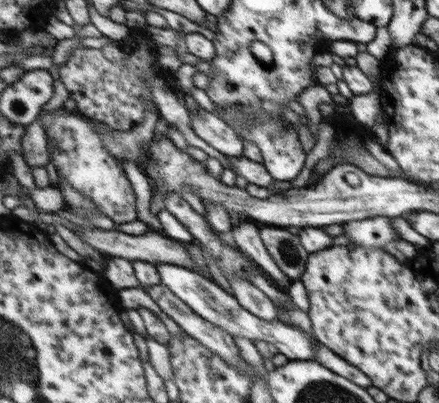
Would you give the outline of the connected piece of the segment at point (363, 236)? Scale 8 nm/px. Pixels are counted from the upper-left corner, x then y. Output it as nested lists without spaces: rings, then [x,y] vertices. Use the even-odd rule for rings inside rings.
[[[370,217],[362,221],[348,221],[344,223],[343,234],[349,237],[350,244],[372,249],[392,247],[392,243],[400,238],[390,225],[390,217]]]

